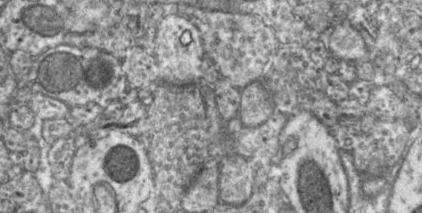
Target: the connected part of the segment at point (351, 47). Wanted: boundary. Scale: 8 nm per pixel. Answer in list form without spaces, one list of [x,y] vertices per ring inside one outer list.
[[[347,20],[331,26],[319,36],[330,52],[338,60],[370,61],[370,52],[361,34]]]

